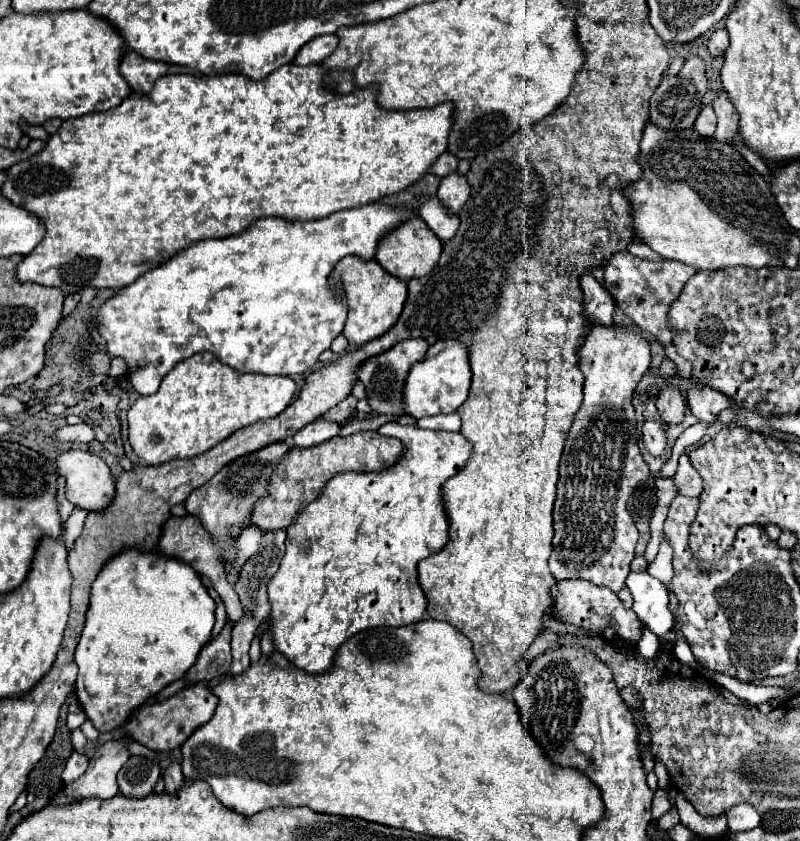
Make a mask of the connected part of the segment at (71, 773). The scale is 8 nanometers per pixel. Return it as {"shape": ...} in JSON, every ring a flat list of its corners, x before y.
{"shape":[[74,752,74,754,68,758,68,762,66,762,66,768,64,768,64,772,62,772,62,780,64,780,64,782,76,780,76,778,86,770,86,766,88,766,86,754]]}

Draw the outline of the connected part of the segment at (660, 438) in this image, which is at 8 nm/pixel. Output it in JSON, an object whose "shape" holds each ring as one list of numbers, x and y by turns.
{"shape":[[646,418,642,424,642,442,652,456,662,456,666,448,664,424,658,418]]}

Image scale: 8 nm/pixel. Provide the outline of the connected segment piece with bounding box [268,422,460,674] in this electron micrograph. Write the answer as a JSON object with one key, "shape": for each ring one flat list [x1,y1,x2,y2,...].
{"shape":[[398,422,384,424,380,434,392,434,404,444,406,450,402,458,392,468,380,472,334,474,326,482,322,494,286,528,286,554,268,586,274,646,294,666,310,674,326,672,334,660,336,648,358,630,414,624,422,620,426,596,418,586,416,564,442,550,448,542,448,516,442,502,442,484,460,470,450,468,450,444,456,448,458,434,422,430]]}

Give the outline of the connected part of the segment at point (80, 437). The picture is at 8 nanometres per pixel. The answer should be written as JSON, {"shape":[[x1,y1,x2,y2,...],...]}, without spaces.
{"shape":[[80,422,76,426,64,426,54,434,60,442,72,442,72,444,88,444,94,440,94,432,86,422]]}

